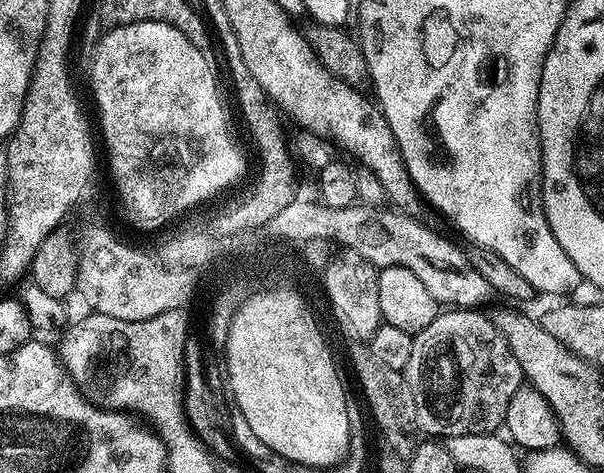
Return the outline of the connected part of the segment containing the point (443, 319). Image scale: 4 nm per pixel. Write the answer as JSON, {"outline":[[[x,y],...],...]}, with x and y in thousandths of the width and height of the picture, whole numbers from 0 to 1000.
{"outline":[[[786,651],[735,653],[710,685],[684,712],[684,744],[677,744],[677,770],[666,782],[689,856],[689,903],[702,920],[725,922],[738,930],[772,918],[811,918],[836,894],[843,846],[868,814],[866,780],[856,770],[836,710],[820,691],[818,679]]]}

